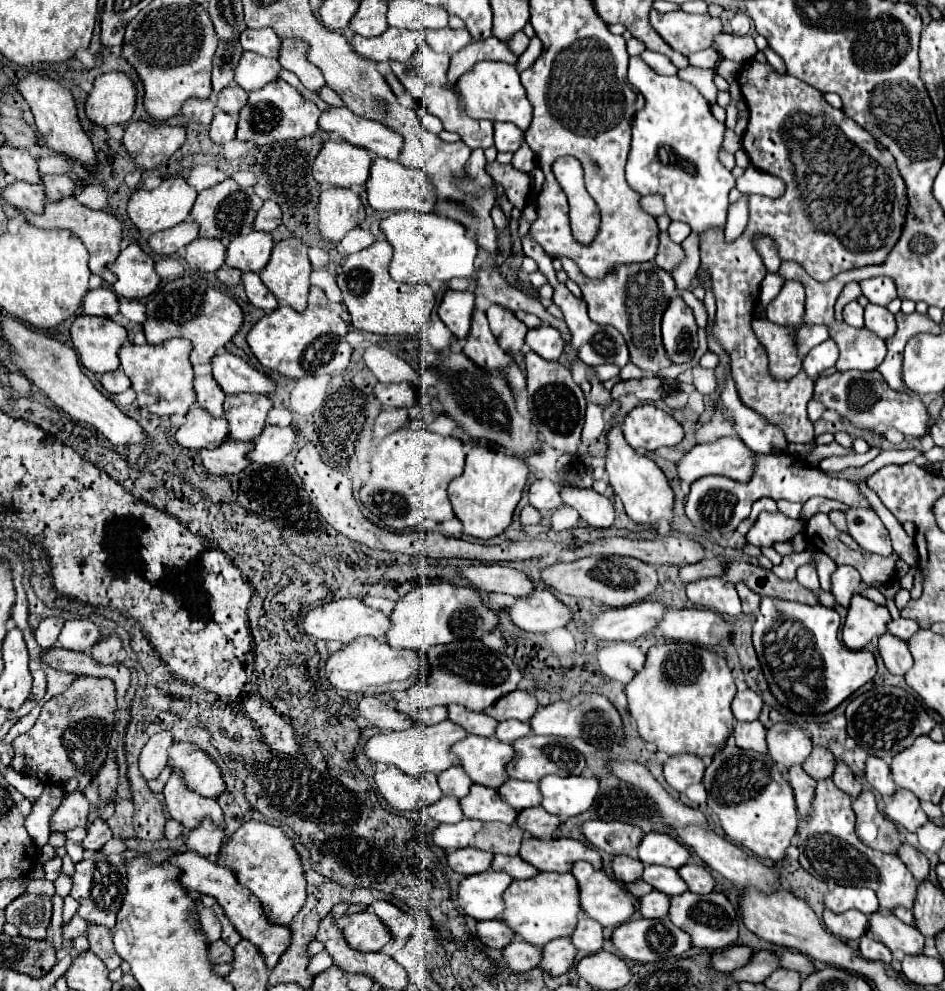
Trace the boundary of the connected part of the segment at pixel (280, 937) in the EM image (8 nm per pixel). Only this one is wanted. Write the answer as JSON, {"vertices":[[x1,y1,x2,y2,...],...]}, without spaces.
{"vertices":[[195,851,179,853,179,855,171,857,169,861,183,871,181,883,187,889,199,891,201,895,213,895,223,905,227,917,231,919,231,923,235,925,235,929,241,933,241,937,249,939,253,945,259,947,259,951,265,955,269,971,275,969,275,963,279,963,281,955,287,951,287,947,291,943,291,929,287,925,275,925,275,923,271,923,267,919,267,915,265,915,263,905,259,903,259,899,255,895,251,895,251,891,247,891,247,887,239,885,237,877,233,877,231,869,227,869,223,865,215,865,207,857,195,855]]}

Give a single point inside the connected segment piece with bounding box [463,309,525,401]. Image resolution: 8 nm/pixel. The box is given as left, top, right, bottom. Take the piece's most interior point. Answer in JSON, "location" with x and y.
{"location":[481,347]}

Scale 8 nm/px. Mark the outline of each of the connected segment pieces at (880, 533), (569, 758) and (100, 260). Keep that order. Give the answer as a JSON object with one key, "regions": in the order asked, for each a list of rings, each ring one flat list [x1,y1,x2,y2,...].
{"regions":[[[851,507,847,513,847,527,849,527,849,535,869,553,877,553,877,555,891,555,893,547,891,547,891,539,887,533,887,527,883,525,883,521,877,517,877,513,873,513,871,509,859,509,859,507]],[[529,735,529,737,513,741,513,747,515,747,515,757,507,765,507,773,513,779,523,779,523,781,535,781,537,783,549,773,567,777,567,775,581,775,583,769,585,769,585,757,563,737]],[[75,197,61,199,57,203,47,203,43,215,35,215,31,211,23,211,25,219,29,219,31,225,41,227,41,229,71,229,87,247,91,259,89,259,89,269,91,273,103,277,107,283,115,283,115,275,107,269,109,263,113,263,119,257,119,243,121,243,121,223,115,215,107,211,95,211,85,205,81,205]]]}

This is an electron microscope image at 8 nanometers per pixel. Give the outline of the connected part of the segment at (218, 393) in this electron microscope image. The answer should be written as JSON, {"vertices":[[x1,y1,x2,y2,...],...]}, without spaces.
{"vertices":[[203,375,203,377,195,377,195,393,199,399,199,407,207,409,211,415,223,417,223,399,225,393,223,389,215,383,213,375]]}

